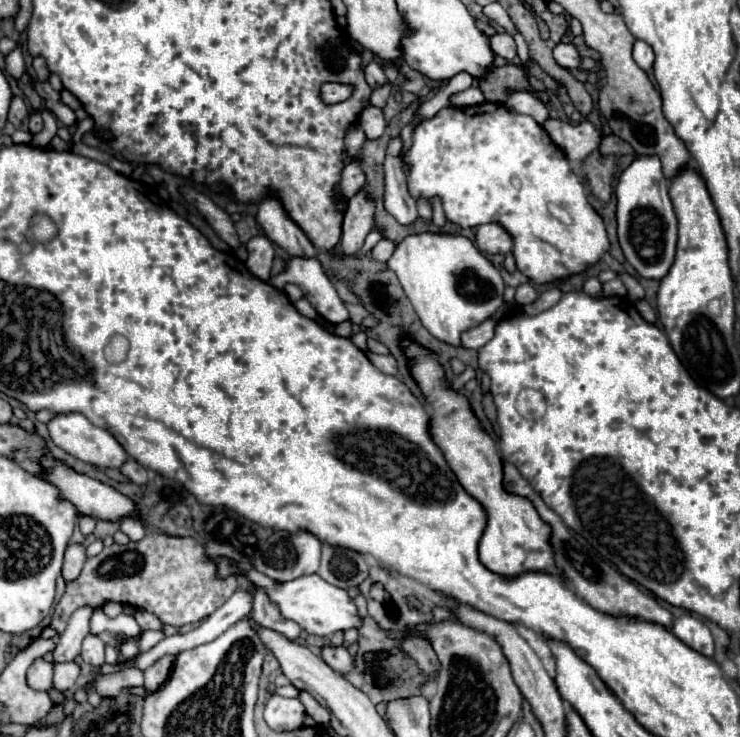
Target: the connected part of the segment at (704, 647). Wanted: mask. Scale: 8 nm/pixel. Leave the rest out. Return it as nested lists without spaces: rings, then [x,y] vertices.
[[[685,614],[685,616],[681,616],[681,618],[675,620],[671,632],[683,644],[687,644],[689,648],[693,648],[695,652],[699,652],[699,654],[703,654],[707,658],[713,658],[713,654],[715,654],[713,636],[711,636],[709,628],[699,618],[693,618],[691,614]]]

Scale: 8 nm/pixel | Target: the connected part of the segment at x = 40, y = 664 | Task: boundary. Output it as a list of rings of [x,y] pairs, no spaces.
[[[37,658],[27,670],[27,684],[33,690],[49,690],[53,688],[53,664]]]

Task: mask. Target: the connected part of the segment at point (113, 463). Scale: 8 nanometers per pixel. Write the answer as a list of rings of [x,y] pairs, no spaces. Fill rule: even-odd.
[[[55,414],[49,422],[47,422],[47,430],[51,440],[63,448],[65,452],[69,452],[71,456],[95,464],[99,468],[121,468],[123,462],[127,460],[127,452],[123,450],[123,446],[119,446],[119,442],[115,442],[115,436],[95,424],[91,424],[83,414]]]

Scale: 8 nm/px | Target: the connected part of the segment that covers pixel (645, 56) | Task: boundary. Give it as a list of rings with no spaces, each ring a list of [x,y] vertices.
[[[637,40],[635,46],[633,46],[633,58],[635,58],[639,68],[643,68],[645,72],[651,70],[651,66],[653,66],[653,48],[647,42]]]

